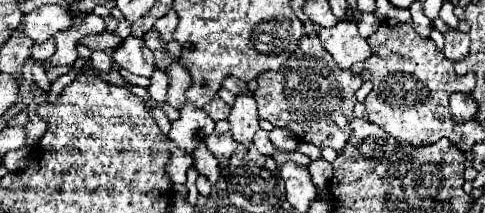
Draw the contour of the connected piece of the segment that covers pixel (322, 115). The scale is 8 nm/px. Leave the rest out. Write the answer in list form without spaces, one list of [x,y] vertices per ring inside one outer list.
[[[316,34],[304,36],[294,54],[276,72],[264,72],[256,78],[258,88],[254,98],[258,102],[258,116],[272,122],[278,128],[286,128],[296,134],[298,140],[312,142],[318,148],[330,146],[342,152],[350,128],[348,120],[356,104],[356,90],[364,84],[360,76],[350,70],[338,68],[332,56],[324,50]]]

